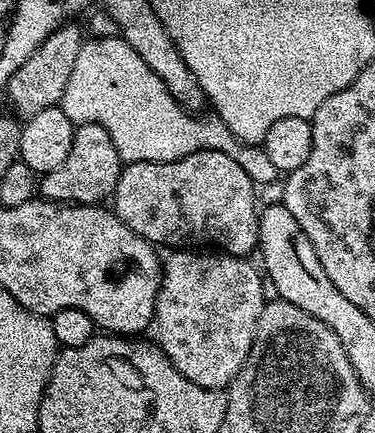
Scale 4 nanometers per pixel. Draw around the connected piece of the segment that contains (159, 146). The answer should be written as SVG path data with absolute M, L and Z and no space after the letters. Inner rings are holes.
M117 34L107 38L89 38L82 43L79 58L75 58L71 78L67 78L67 90L59 106L74 125L101 124L107 134L111 134L111 142L115 142L115 150L125 164L171 162L199 150L219 150L235 158L235 162L239 162L239 166L247 170L254 185L269 184L279 176L271 158L267 158L264 147L237 140L235 134L231 134L229 127L217 115L201 116L205 114L194 114L182 106L171 95L159 74L155 74L155 70L151 70L151 66L147 66L147 62L143 62L143 58L139 58L139 54L135 54L135 50L131 50L131 46L127 46L127 42Z

